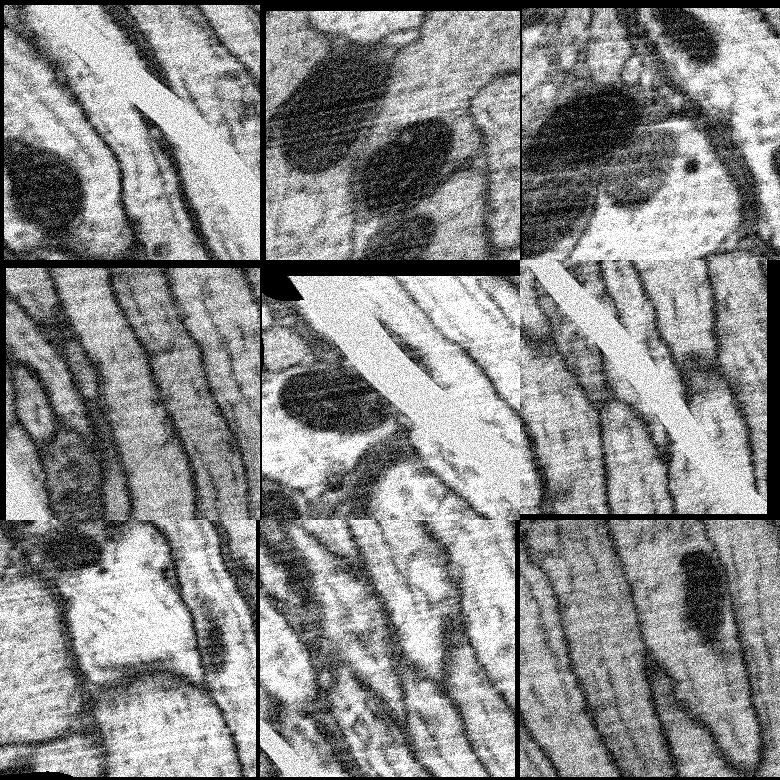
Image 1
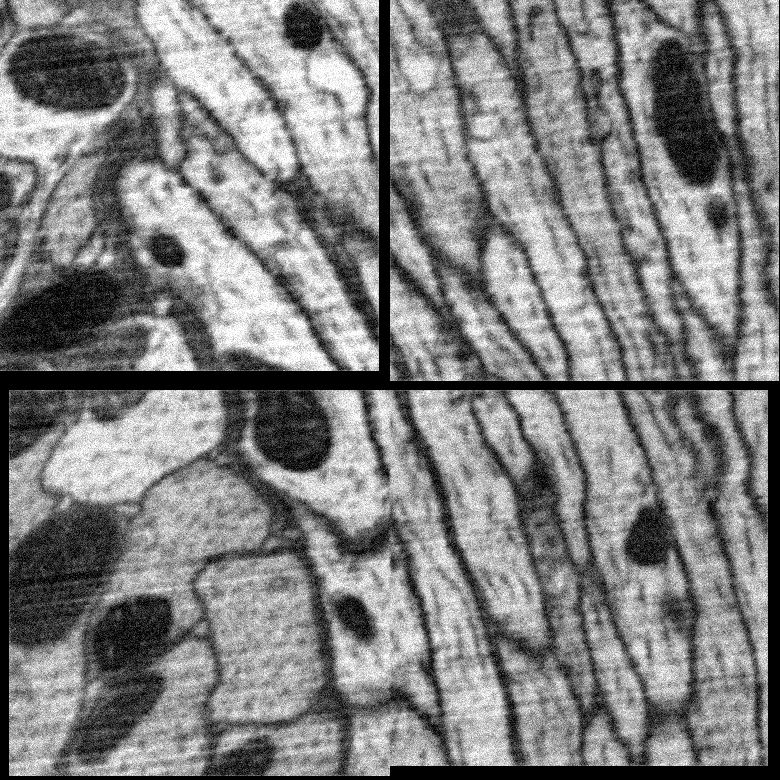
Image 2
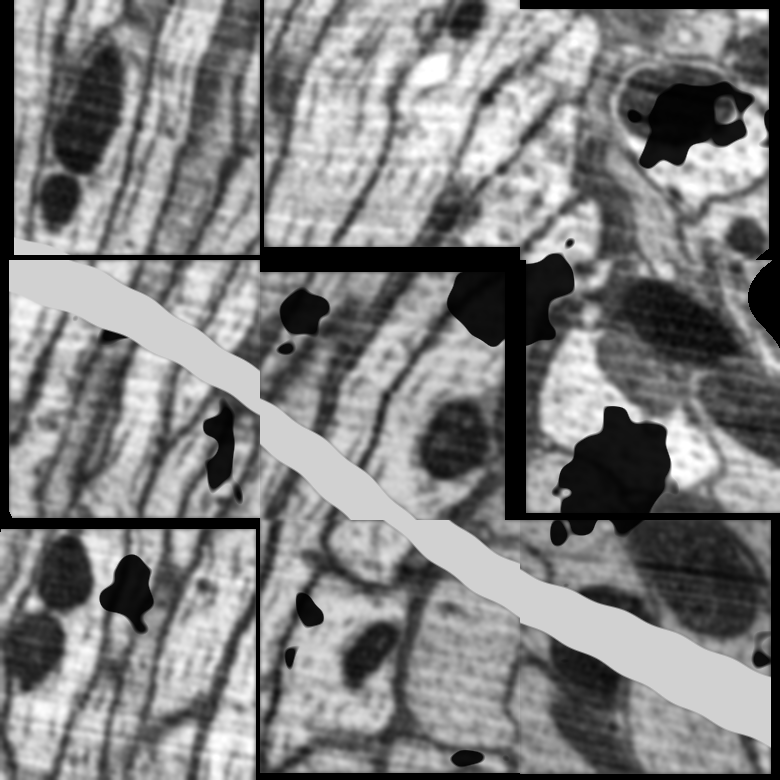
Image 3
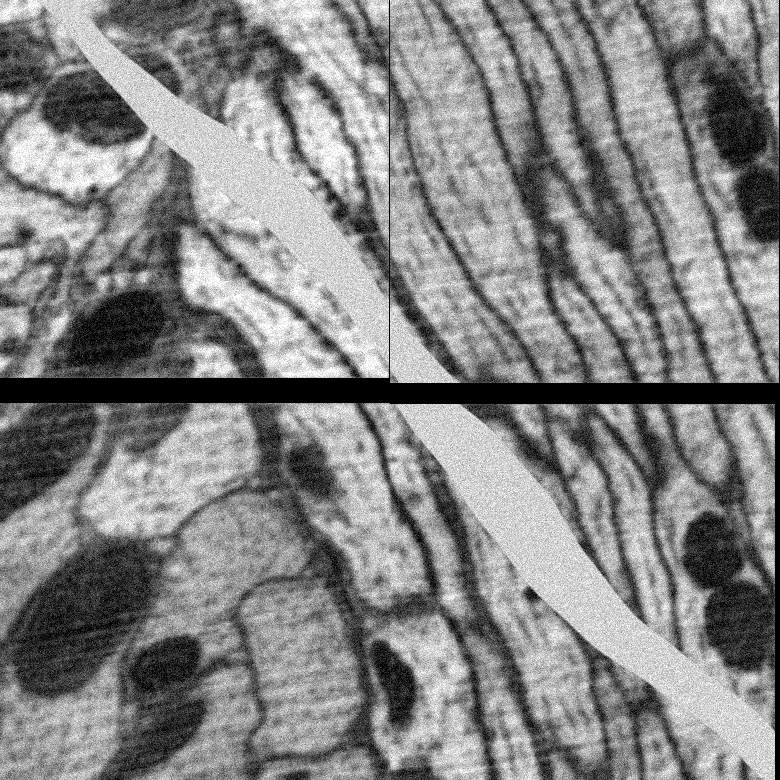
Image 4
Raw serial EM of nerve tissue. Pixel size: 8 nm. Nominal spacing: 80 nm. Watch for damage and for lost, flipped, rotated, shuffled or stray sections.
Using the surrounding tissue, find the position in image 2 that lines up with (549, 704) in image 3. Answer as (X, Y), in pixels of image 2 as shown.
(175, 670)

